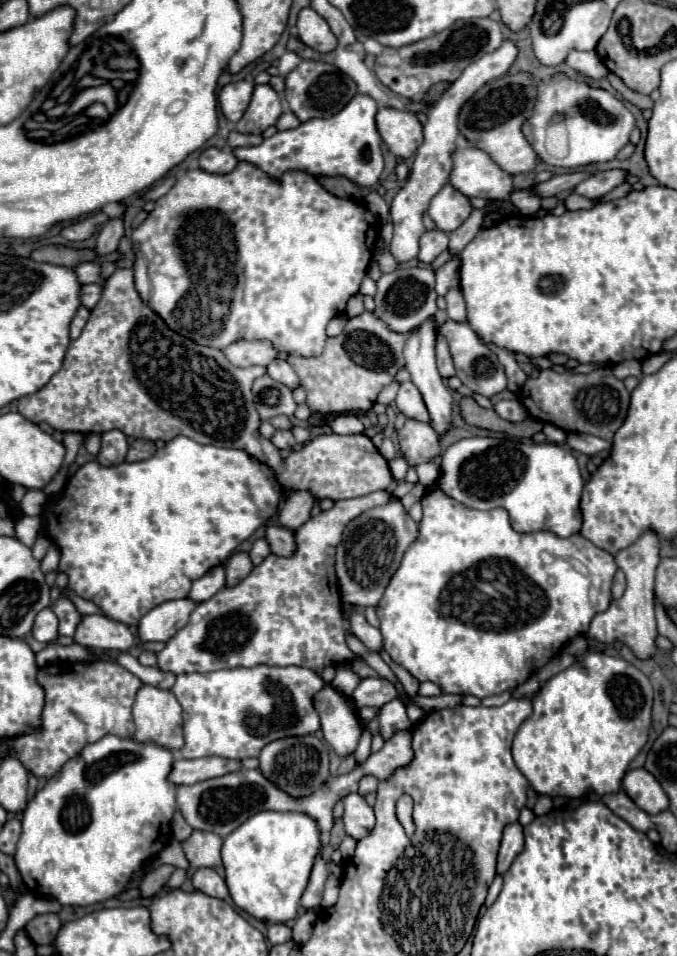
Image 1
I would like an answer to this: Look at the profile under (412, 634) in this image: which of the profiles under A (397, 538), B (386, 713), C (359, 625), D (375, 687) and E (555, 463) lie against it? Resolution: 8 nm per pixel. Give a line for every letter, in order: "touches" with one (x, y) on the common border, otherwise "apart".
A: touches (399, 565)
B: apart
C: touches (382, 637)
D: apart
E: touches (507, 514)

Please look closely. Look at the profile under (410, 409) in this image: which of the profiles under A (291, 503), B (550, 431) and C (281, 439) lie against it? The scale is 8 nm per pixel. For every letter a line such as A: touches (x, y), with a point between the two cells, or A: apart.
A: apart
B: apart
C: apart

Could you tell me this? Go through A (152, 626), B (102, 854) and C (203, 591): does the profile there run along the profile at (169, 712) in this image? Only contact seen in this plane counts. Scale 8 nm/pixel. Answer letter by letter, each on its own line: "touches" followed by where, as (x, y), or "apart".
A: apart
B: touches (156, 744)
C: apart

